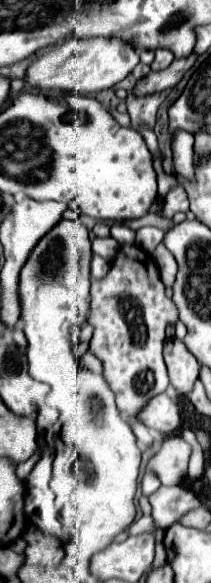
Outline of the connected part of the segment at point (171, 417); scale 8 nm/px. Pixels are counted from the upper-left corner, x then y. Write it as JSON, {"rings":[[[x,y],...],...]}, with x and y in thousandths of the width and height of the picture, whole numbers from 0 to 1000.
{"rings":[[[758,676],[701,690],[701,696],[673,703],[664,720],[768,744],[815,744],[863,731],[863,710],[844,690],[825,690],[806,679]]]}

